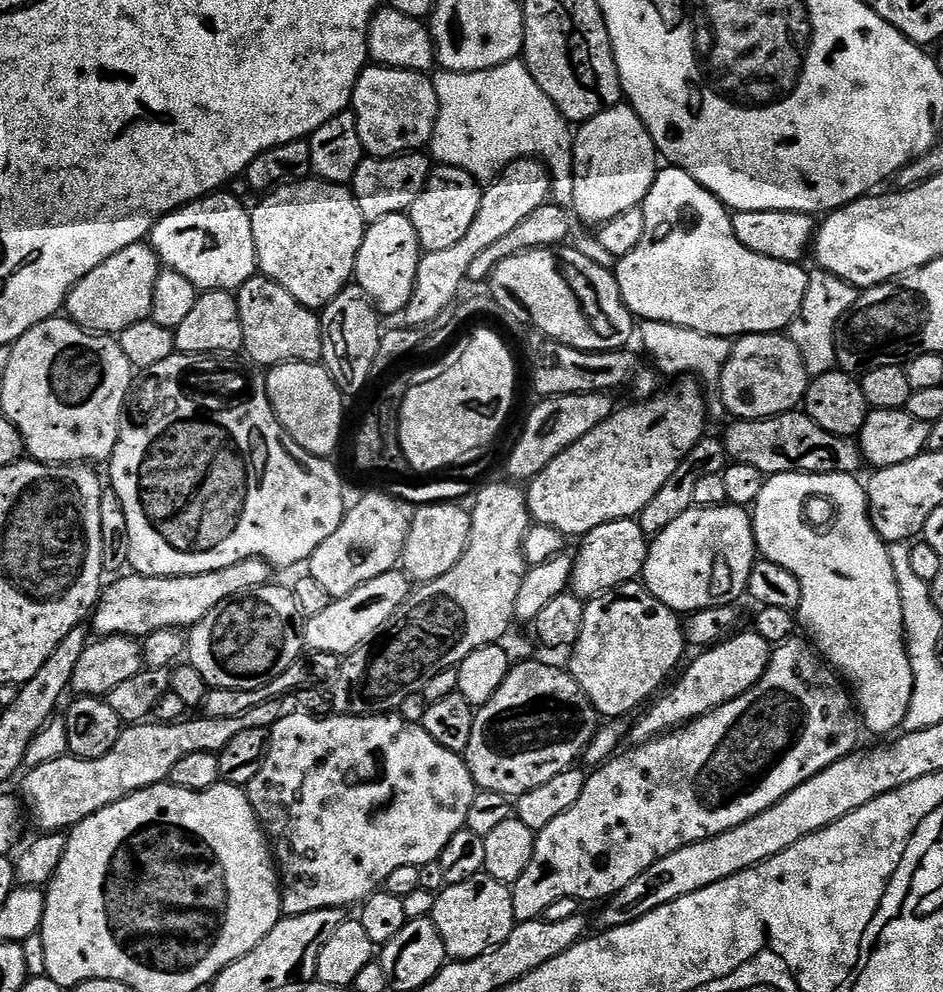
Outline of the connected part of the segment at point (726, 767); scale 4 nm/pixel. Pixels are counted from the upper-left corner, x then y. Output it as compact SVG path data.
M793 638L785 640L783 644L775 645L772 661L768 663L766 674L746 694L718 706L714 711L707 712L705 716L693 720L691 724L657 736L649 740L647 744L633 747L631 749L633 752L628 752L625 756L613 755L607 762L599 765L595 769L596 773L585 779L582 798L578 798L578 802L574 802L574 806L570 806L570 810L566 810L566 814L558 814L558 818L554 818L554 822L550 822L550 826L536 832L536 845L532 861L516 879L516 883L511 885L514 914L517 921L523 922L543 917L548 908L554 906L554 902L558 902L562 898L573 896L575 900L581 902L600 899L603 901L605 898L611 898L617 892L622 891L627 884L634 882L634 878L638 878L644 873L654 861L660 860L663 856L669 856L671 852L687 844L693 844L699 840L709 840L711 836L717 836L730 831L731 828L742 826L742 822L762 814L768 808L773 808L782 797L790 794L790 790L802 786L802 782L814 778L844 756L853 755L857 751L856 743L860 740L860 732L862 733L862 720L858 715L853 697L850 695L849 689L842 683L841 677L827 663L821 662L819 659L812 660L813 645L807 639L804 640Z

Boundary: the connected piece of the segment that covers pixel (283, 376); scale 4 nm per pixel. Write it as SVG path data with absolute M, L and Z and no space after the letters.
M323 363L277 364L275 368L267 369L266 383L272 408L276 411L278 422L286 429L288 436L294 438L294 442L298 442L298 446L302 446L310 454L325 458L331 457L333 455L331 452L340 444L340 431L344 428L344 400L346 400L346 396L332 381L332 376Z

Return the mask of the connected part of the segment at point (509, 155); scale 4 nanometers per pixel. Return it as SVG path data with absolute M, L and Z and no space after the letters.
M517 58L485 72L435 73L436 96L440 99L440 112L436 116L436 128L432 132L430 156L437 165L460 168L475 176L477 181L491 182L516 160L535 158L541 161L552 177L551 199L566 209L574 202L574 177L572 177L573 125L542 94L542 86L534 82L528 65Z

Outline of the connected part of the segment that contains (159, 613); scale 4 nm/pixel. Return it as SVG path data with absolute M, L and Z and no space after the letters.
M243 560L240 564L235 564L229 568L223 568L217 572L207 572L206 574L194 574L193 576L142 576L139 574L124 574L119 577L117 584L109 583L101 591L100 603L94 609L90 624L95 635L103 638L106 636L131 636L133 638L143 638L149 636L151 632L167 632L169 630L188 630L210 610L214 610L220 604L231 600L234 596L241 596L251 588L261 588L263 584L269 583L273 579L273 569L265 560Z

